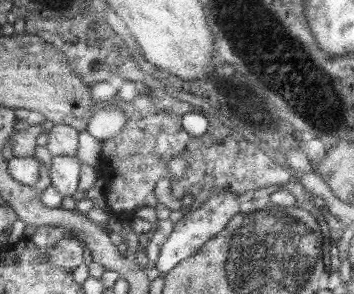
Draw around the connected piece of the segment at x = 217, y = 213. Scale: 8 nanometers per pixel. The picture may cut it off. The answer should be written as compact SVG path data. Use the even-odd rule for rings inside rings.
M221 192L221 195L213 197L213 199L207 201L205 205L194 211L187 212L175 224L175 229L169 237L169 241L163 246L160 257L154 266L164 273L168 273L177 268L186 258L195 256L199 249L209 240L215 239L215 236L219 236L219 232L226 227L230 220L239 213L238 207L239 197L235 197L233 193Z

